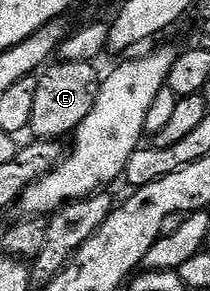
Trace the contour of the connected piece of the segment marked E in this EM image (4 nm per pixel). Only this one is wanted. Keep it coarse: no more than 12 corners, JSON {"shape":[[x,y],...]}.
{"shape":[[55,62],[39,76],[29,129],[62,141],[89,118],[101,72]]}

